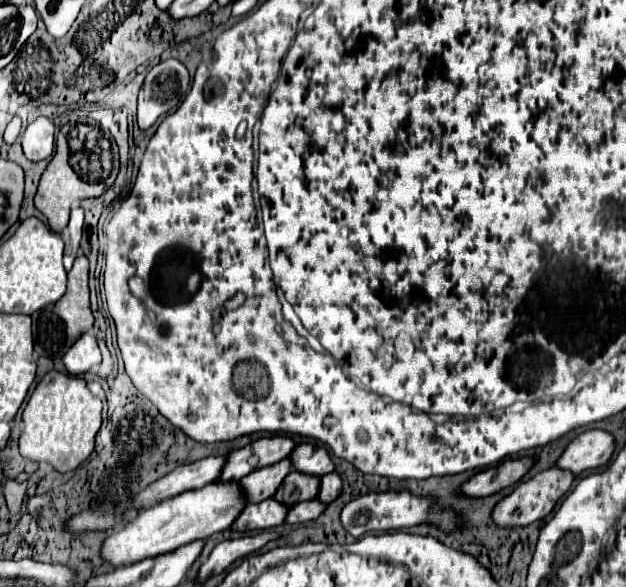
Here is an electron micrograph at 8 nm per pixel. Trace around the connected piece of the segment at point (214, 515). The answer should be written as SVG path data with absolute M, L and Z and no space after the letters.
M238 482L230 484L206 484L204 488L182 492L174 496L174 500L164 500L152 508L142 510L136 518L126 522L120 530L114 530L104 538L100 556L106 564L118 568L118 566L130 566L138 560L150 558L150 556L162 556L166 552L174 552L174 548L180 548L182 544L190 544L190 540L204 540L216 532L226 530L236 516L242 512L242 492L238 490Z

